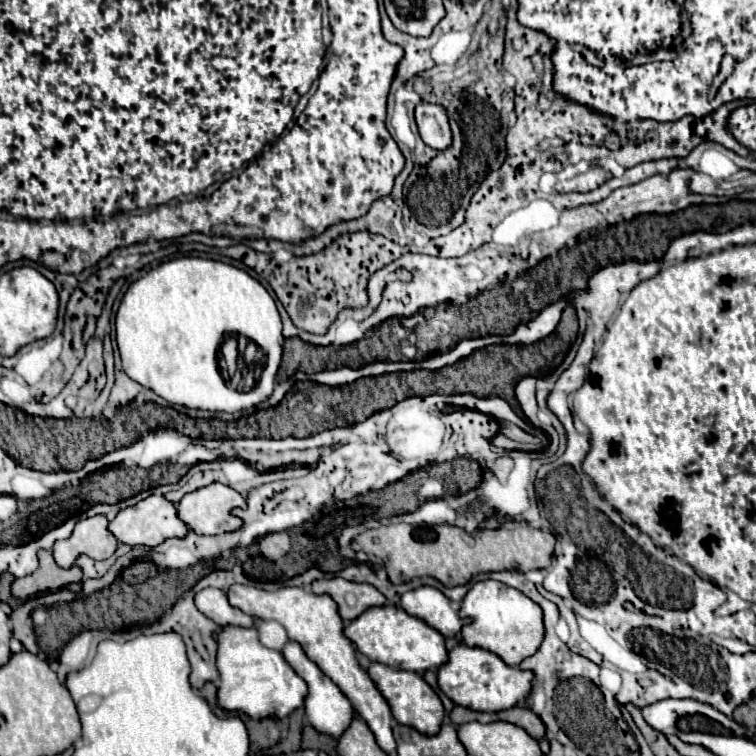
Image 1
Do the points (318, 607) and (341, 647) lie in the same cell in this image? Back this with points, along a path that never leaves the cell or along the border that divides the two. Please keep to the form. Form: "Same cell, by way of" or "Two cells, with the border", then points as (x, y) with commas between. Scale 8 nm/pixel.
Same cell, by way of (321, 630)

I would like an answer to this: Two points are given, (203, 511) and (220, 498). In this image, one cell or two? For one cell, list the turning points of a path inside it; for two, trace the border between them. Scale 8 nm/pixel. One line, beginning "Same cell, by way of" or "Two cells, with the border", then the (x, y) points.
Same cell, by way of (209, 501)

